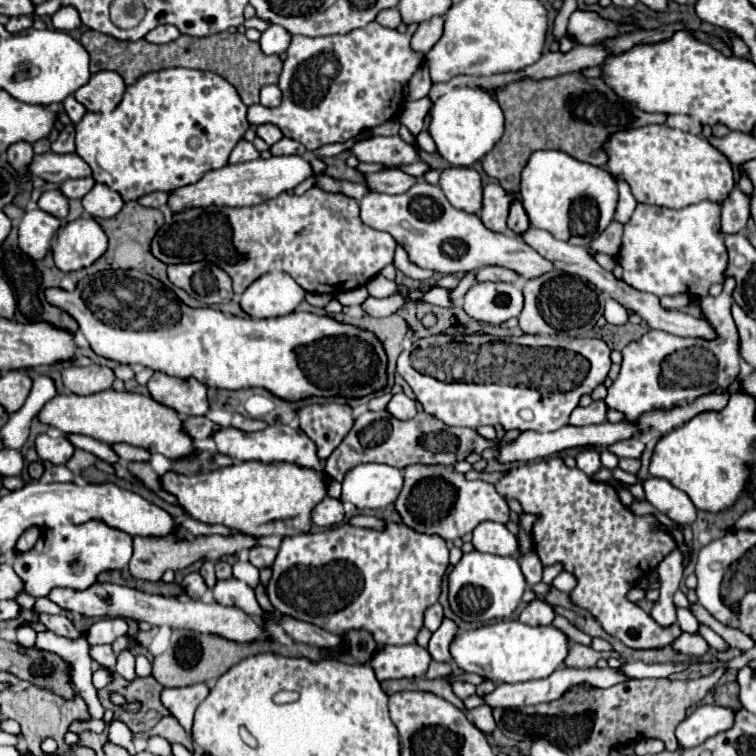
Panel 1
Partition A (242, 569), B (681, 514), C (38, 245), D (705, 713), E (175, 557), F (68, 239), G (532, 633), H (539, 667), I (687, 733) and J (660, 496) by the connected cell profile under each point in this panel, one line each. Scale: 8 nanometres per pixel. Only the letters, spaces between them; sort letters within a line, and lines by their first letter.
A
B J
C
D I
E
F
G H

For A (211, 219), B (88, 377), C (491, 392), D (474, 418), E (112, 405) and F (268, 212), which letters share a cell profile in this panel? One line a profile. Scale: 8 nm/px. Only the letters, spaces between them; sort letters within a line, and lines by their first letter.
A F
B
C D
E

